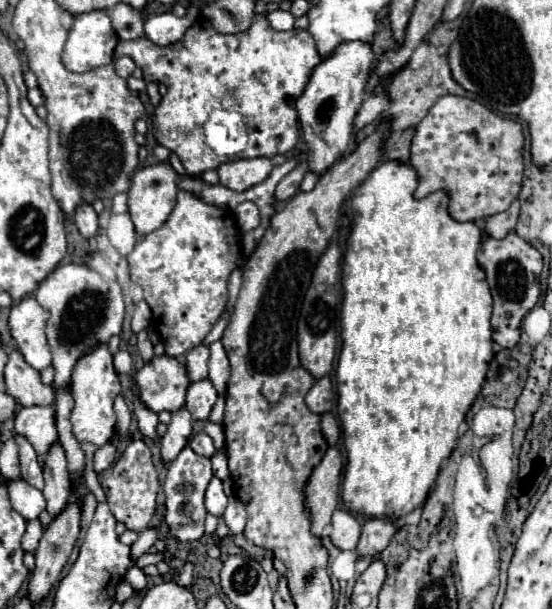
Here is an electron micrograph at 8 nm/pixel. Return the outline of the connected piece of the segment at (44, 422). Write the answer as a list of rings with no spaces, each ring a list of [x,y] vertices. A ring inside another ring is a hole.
[[[54,405],[22,407],[16,415],[16,433],[24,435],[34,445],[38,453],[38,463],[44,465],[50,447],[58,443],[56,407]]]

